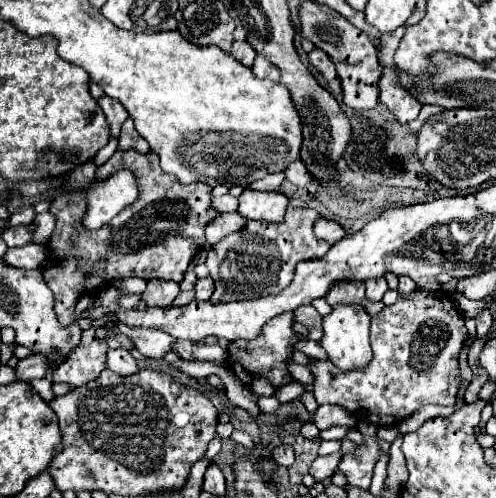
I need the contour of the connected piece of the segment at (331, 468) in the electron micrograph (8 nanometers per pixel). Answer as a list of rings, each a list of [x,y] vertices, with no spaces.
[[[342,452],[316,458],[316,460],[312,462],[312,466],[310,466],[310,474],[316,478],[316,482],[322,482],[324,478],[330,478],[330,476],[338,470],[340,460],[342,460]]]

